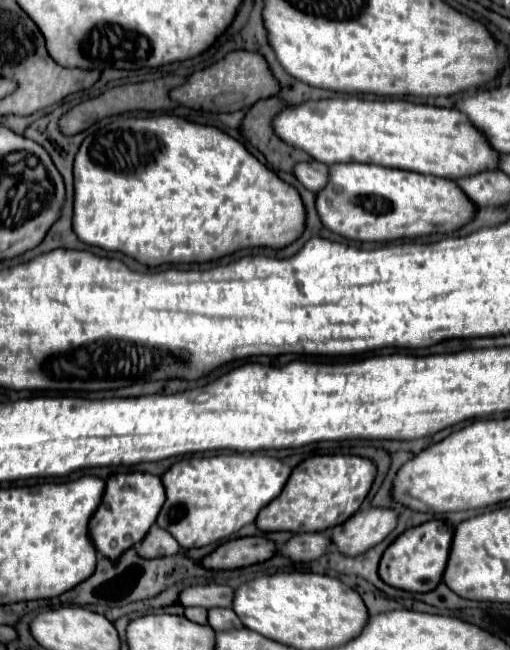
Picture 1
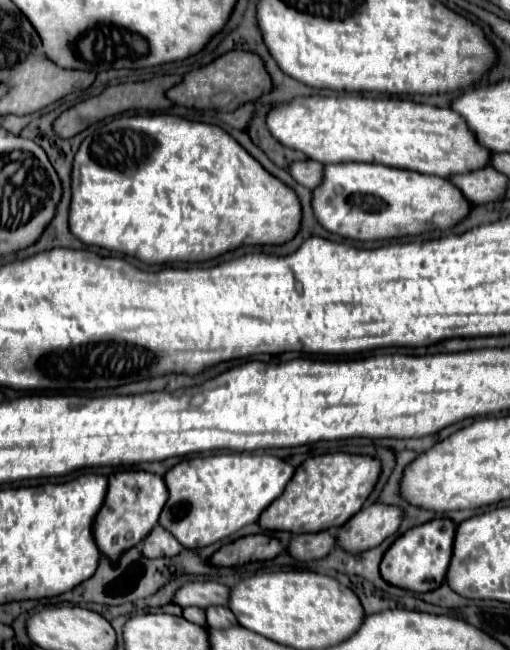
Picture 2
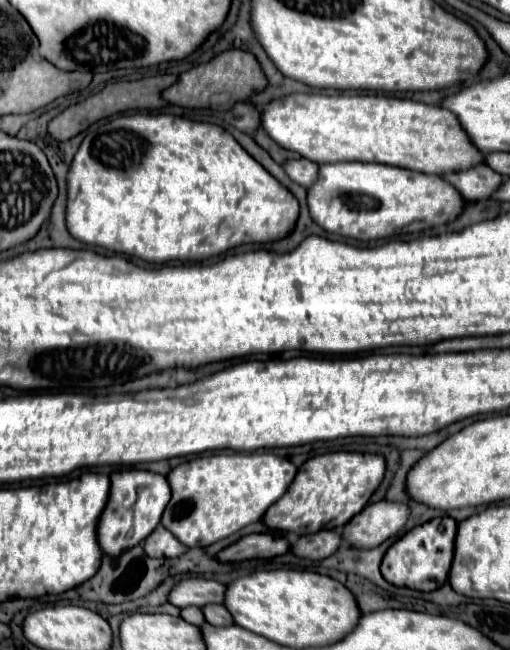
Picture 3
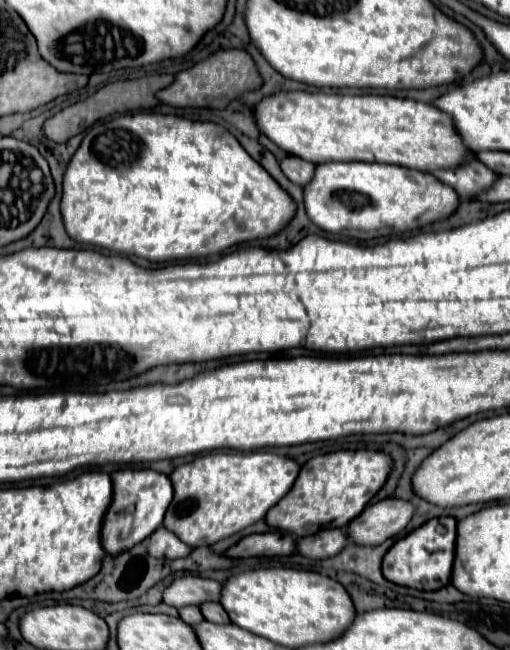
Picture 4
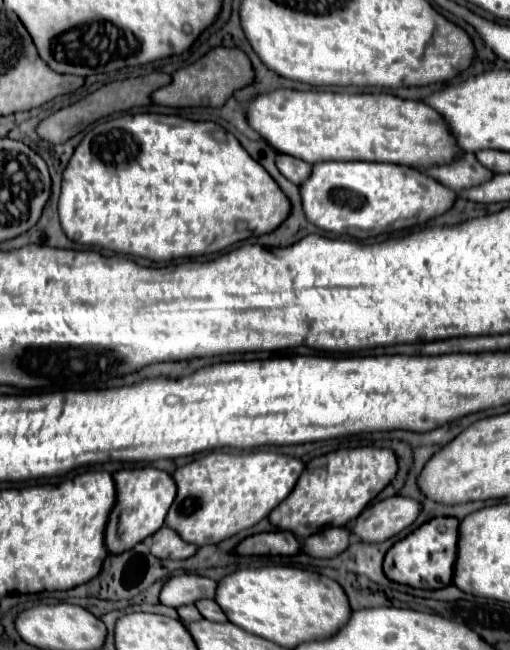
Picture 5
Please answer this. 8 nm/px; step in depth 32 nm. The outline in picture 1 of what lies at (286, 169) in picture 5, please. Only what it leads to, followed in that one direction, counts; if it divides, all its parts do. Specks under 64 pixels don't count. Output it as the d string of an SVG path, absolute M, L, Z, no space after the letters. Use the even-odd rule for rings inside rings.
M300 162L294 168L296 178L310 190L310 192L320 192L324 184L328 184L328 166L322 162Z

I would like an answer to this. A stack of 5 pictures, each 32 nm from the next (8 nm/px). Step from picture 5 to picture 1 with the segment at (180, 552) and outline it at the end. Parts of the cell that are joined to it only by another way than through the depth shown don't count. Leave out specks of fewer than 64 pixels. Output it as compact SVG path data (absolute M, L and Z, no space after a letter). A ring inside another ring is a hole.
M152 526L144 540L136 546L136 552L144 558L162 558L162 556L174 556L180 552L178 542L162 528Z

